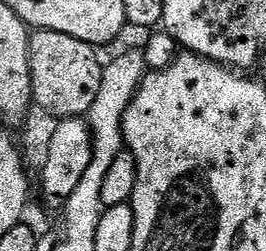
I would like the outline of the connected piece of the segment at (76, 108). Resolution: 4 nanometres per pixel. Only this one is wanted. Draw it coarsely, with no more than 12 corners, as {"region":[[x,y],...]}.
{"region":[[55,33],[30,37],[33,103],[53,118],[85,117],[100,79],[70,64]]}

